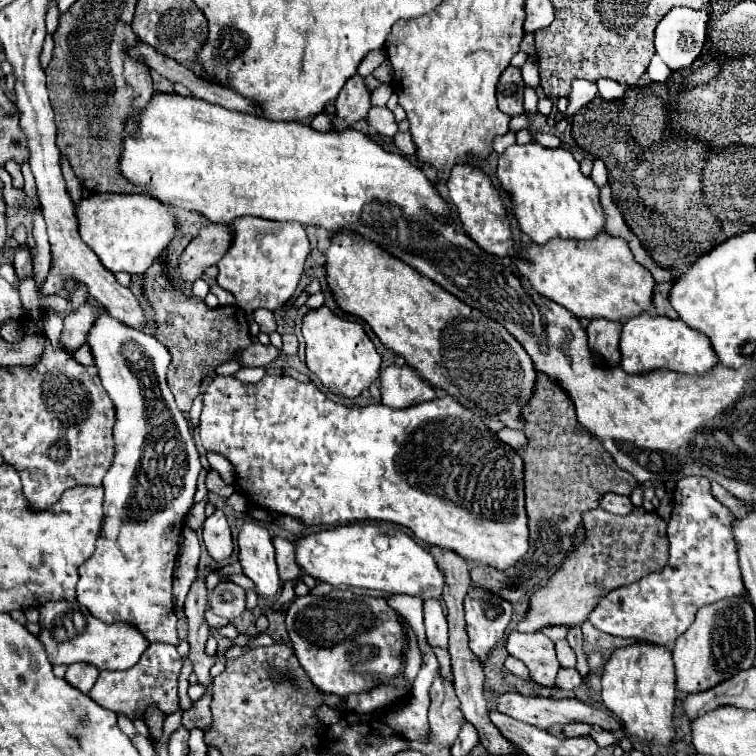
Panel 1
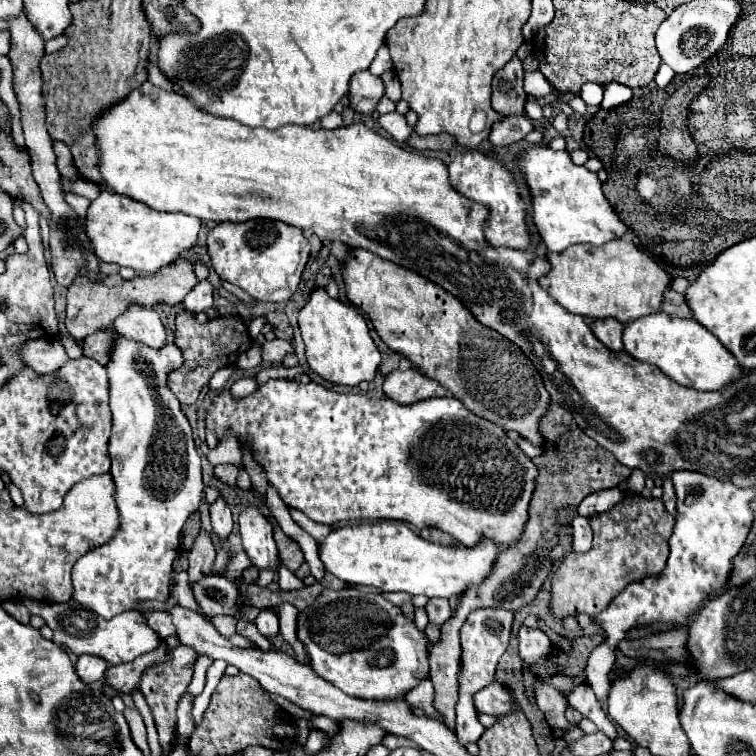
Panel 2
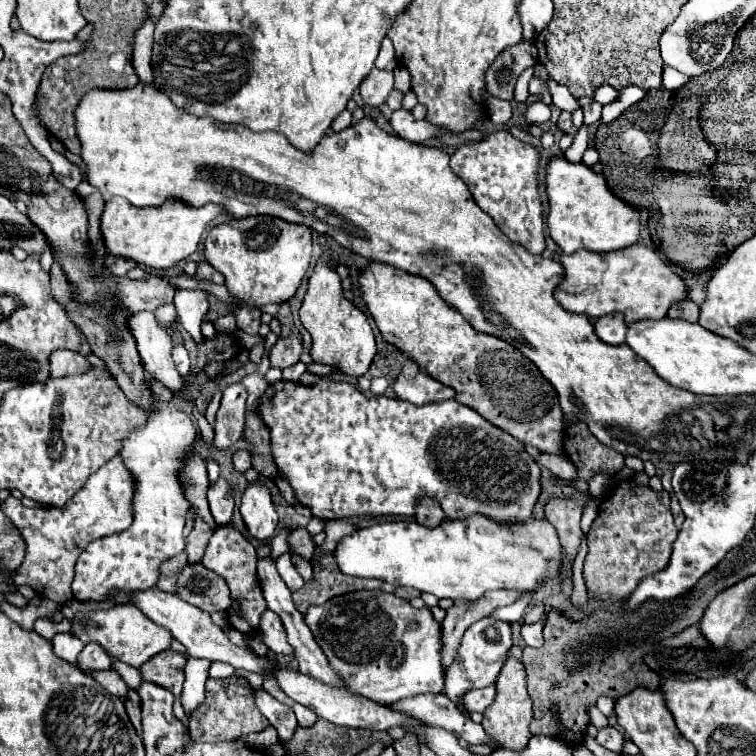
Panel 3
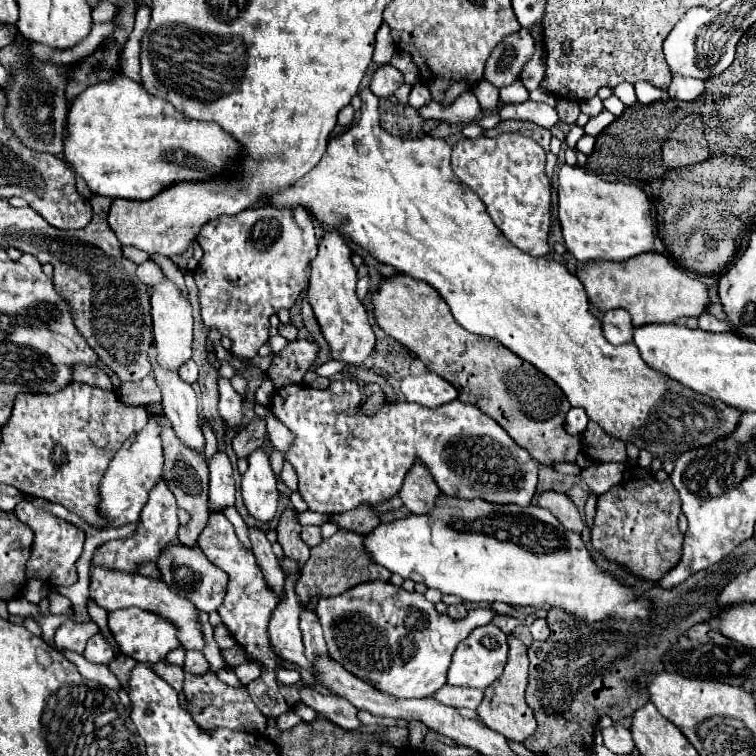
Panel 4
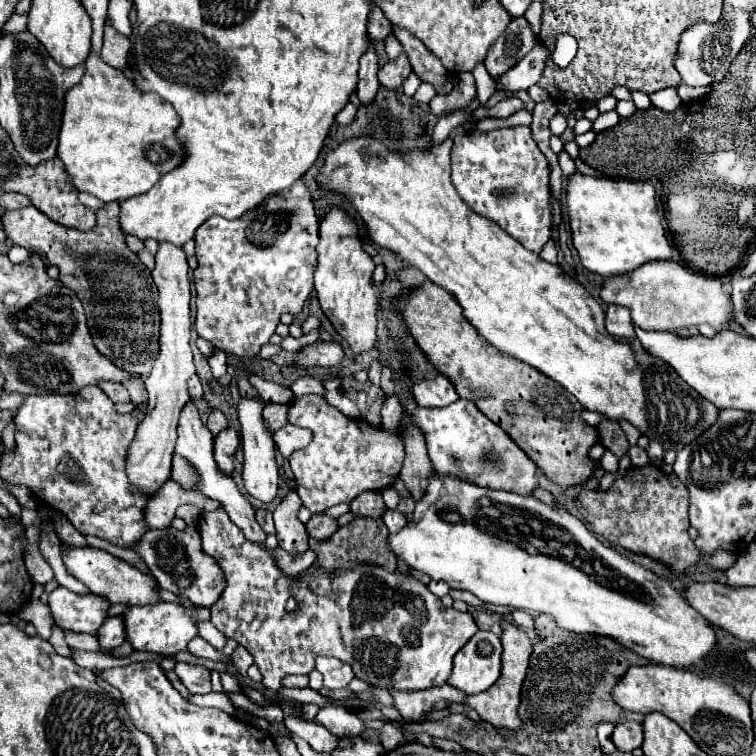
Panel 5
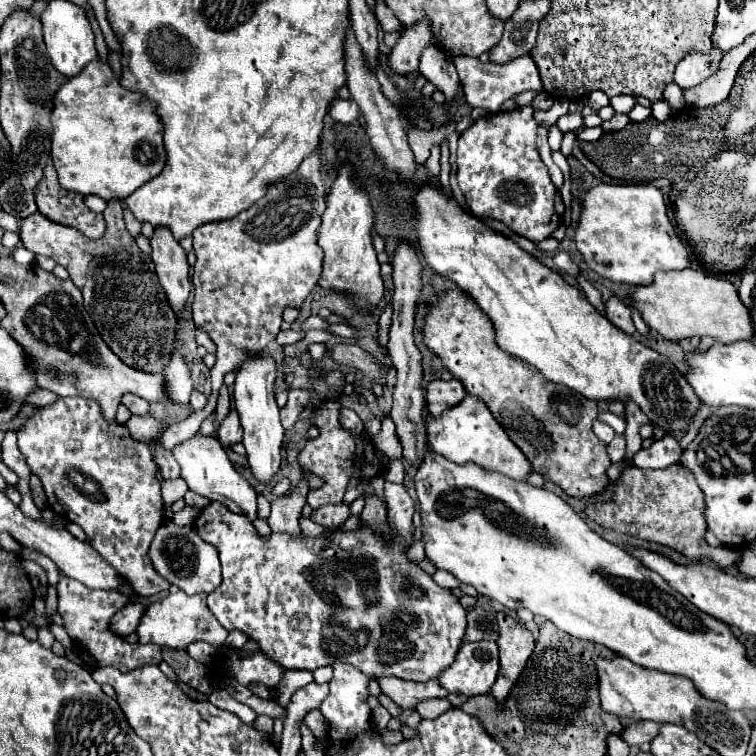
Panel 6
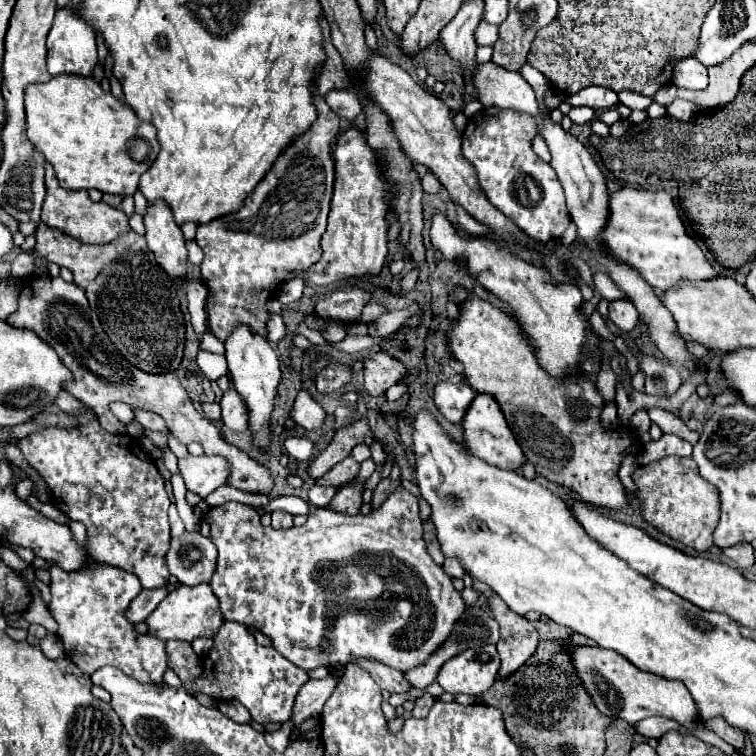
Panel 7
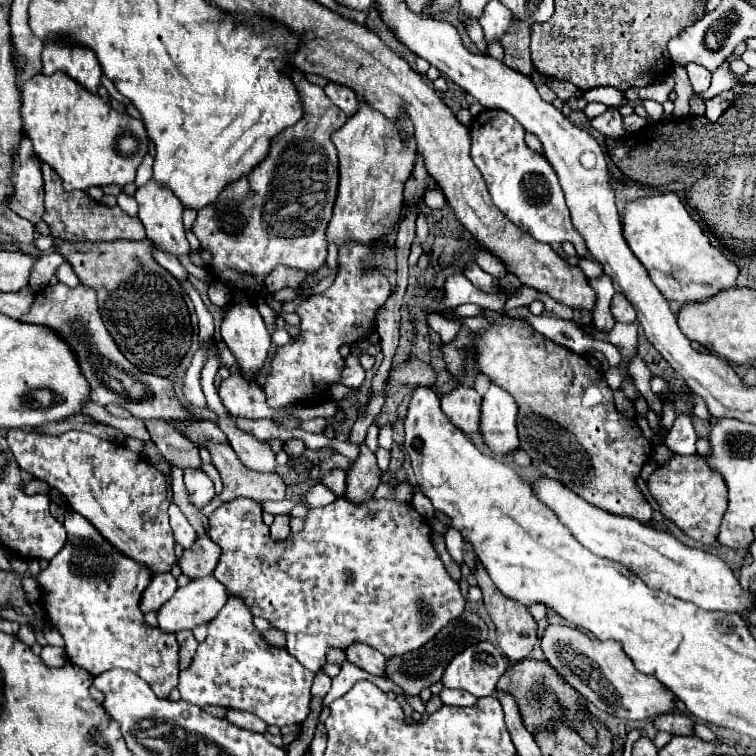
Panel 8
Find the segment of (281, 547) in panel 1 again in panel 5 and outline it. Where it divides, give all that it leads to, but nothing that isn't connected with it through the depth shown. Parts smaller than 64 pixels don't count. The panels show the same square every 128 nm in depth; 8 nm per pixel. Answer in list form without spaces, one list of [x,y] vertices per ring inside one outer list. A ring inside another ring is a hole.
[[[314,514],[306,524],[308,534],[316,540],[326,540],[328,536],[332,536],[332,532],[336,532],[336,528],[338,528],[338,520],[328,514]]]

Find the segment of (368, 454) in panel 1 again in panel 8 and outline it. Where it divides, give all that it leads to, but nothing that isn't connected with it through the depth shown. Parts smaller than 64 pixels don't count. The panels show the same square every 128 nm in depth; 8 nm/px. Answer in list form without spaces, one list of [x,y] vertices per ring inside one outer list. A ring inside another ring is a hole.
[[[490,384],[482,400],[480,432],[484,436],[484,442],[496,454],[508,454],[520,446],[516,416],[518,416],[516,400],[500,386]],[[321,482],[306,492],[306,508],[320,508],[320,506],[326,506],[334,500],[336,500],[336,496]]]

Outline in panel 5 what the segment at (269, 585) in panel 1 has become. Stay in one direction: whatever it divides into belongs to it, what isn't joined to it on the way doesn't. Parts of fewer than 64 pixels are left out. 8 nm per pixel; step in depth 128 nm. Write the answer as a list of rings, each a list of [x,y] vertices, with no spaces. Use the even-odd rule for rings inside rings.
[[[242,398],[238,402],[238,420],[240,420],[240,436],[244,450],[244,486],[246,490],[258,498],[260,502],[270,502],[278,490],[278,462],[276,462],[276,444],[272,438],[272,430],[266,426],[262,416],[266,402],[262,398]]]

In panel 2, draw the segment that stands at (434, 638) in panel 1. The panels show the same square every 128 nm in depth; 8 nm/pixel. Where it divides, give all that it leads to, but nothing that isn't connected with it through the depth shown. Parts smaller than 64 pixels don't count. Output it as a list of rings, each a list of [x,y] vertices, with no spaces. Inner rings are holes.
[[[430,598],[428,604],[426,604],[426,612],[428,612],[430,622],[434,622],[438,626],[442,626],[452,616],[450,602],[444,600],[444,598]]]

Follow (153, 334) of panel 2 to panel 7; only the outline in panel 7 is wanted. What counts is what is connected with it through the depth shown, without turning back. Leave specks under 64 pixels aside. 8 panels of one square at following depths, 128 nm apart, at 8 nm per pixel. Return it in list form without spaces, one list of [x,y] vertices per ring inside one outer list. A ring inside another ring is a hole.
[[[186,456],[178,460],[178,468],[186,488],[200,498],[206,498],[218,486],[224,486],[230,474],[228,464],[220,456]],[[278,496],[266,508],[256,508],[258,514],[272,512],[272,510],[277,509],[285,510],[293,515],[308,515],[308,512],[310,512],[310,506],[298,496]]]

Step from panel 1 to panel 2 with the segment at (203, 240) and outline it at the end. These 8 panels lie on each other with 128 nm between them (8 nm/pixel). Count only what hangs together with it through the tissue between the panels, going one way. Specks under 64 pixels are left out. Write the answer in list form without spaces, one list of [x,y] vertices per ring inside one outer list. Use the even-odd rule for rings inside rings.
[[[78,220],[60,221],[60,232],[64,240],[75,239],[77,244],[85,253],[88,275],[77,277],[68,286],[68,308],[66,308],[66,328],[74,336],[76,342],[82,342],[88,334],[100,330],[100,328],[112,328],[116,316],[126,312],[130,306],[148,306],[154,308],[156,304],[180,304],[184,296],[198,284],[198,278],[192,270],[192,262],[188,260],[176,260],[174,264],[162,268],[154,276],[136,276],[132,282],[120,278],[120,274],[112,274],[100,280],[100,270],[98,268],[99,259],[94,254],[92,246],[88,244],[88,237],[84,226]]]

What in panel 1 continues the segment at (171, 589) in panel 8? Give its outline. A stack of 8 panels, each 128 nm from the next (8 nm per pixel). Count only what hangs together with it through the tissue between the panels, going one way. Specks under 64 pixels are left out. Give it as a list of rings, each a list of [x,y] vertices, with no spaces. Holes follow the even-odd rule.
[[[70,664],[64,678],[66,678],[74,688],[78,688],[78,690],[84,692],[84,694],[88,694],[88,692],[92,690],[98,674],[100,674],[100,672],[98,672],[96,668],[92,668],[92,664]]]

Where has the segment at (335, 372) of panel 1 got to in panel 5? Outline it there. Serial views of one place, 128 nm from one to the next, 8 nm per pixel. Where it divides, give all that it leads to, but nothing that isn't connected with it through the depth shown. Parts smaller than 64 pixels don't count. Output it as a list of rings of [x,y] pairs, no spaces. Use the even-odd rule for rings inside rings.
[[[332,208],[320,220],[320,244],[318,244],[318,268],[314,272],[314,290],[318,294],[324,314],[330,318],[338,334],[360,354],[376,342],[376,312],[378,312],[378,286],[372,280],[374,262],[362,248],[356,220],[340,210]]]

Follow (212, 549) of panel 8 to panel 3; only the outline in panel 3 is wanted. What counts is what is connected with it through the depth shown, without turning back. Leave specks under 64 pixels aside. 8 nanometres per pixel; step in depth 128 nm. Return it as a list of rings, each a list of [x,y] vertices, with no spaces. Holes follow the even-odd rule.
[[[186,564],[178,572],[176,594],[208,614],[224,612],[232,604],[230,590],[222,576],[204,568],[204,564]]]

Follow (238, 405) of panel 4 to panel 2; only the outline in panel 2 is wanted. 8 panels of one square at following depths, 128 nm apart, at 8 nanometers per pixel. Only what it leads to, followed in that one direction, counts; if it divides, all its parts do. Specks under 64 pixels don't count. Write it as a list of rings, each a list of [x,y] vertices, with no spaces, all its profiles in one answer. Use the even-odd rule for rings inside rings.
[[[240,378],[240,380],[236,380],[236,382],[230,386],[230,392],[232,392],[232,398],[234,398],[234,400],[246,398],[246,396],[250,396],[254,390],[256,390],[256,380],[254,380],[254,378]],[[228,430],[218,446],[214,450],[210,450],[207,458],[214,466],[219,464],[240,464],[242,462],[242,450],[240,450],[240,440],[236,438],[236,434],[232,430]]]

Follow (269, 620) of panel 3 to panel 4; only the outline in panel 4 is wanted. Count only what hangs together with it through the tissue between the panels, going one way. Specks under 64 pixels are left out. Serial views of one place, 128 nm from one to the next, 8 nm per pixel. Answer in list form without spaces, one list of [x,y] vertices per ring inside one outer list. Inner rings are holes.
[[[288,556],[280,558],[278,564],[286,576],[286,582],[284,582],[284,598],[276,606],[276,610],[272,612],[272,618],[270,618],[270,626],[268,626],[270,642],[282,654],[282,658],[286,658],[298,666],[303,666],[314,675],[315,670],[312,664],[304,658],[302,634],[298,628],[300,612],[304,610],[304,608],[300,608],[298,596],[294,592],[300,566],[294,560],[290,560]]]

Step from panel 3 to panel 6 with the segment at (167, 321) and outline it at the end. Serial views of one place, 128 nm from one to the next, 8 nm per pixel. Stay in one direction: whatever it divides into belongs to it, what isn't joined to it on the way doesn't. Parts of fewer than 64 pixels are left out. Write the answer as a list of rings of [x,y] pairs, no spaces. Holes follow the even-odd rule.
[[[154,228],[150,246],[160,284],[164,286],[168,302],[178,316],[190,294],[190,266],[186,252],[172,232],[168,232],[168,228]],[[176,342],[176,350],[172,352],[172,360],[170,364],[164,368],[164,376],[166,376],[166,392],[174,402],[180,404],[188,404],[190,402],[190,394],[192,394],[192,380],[190,380],[190,372],[182,360],[182,352],[180,352],[180,342]],[[156,450],[154,452],[154,462],[156,466],[160,468],[162,476],[164,478],[170,478],[170,480],[176,480],[180,476],[180,466],[176,464],[174,456],[170,452],[164,452],[164,450]]]

